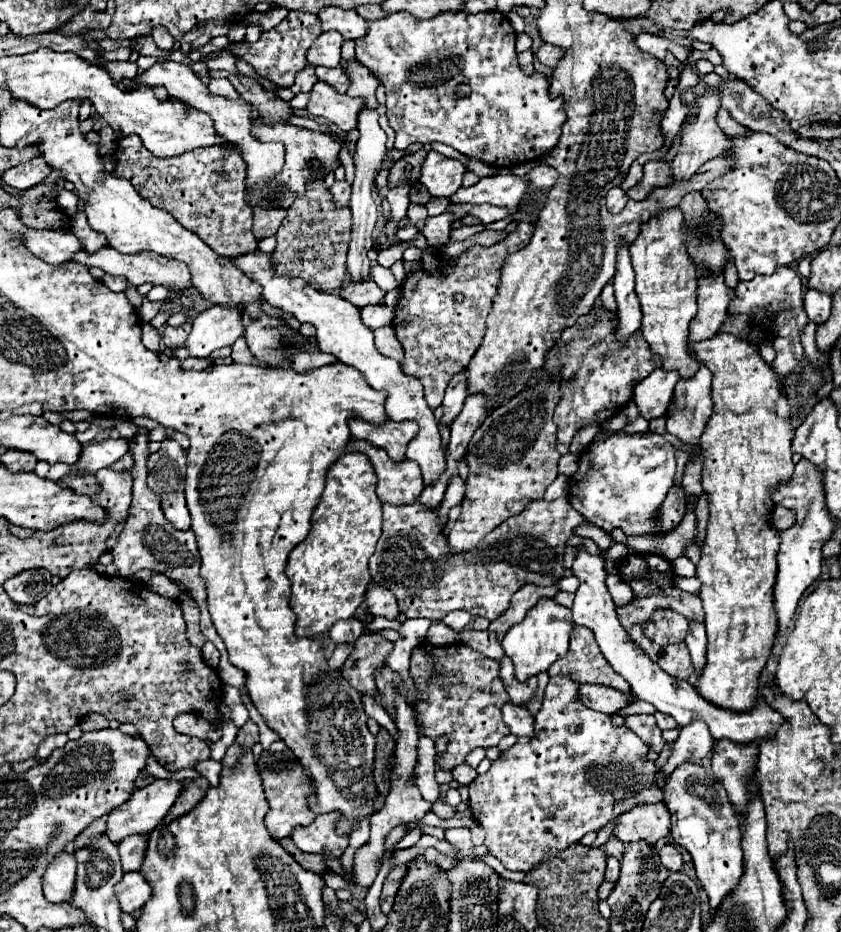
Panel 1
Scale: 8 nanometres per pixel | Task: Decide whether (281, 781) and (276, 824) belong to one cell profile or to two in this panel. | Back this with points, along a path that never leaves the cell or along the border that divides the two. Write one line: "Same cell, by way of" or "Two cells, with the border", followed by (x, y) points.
Same cell, by way of (285, 813)

